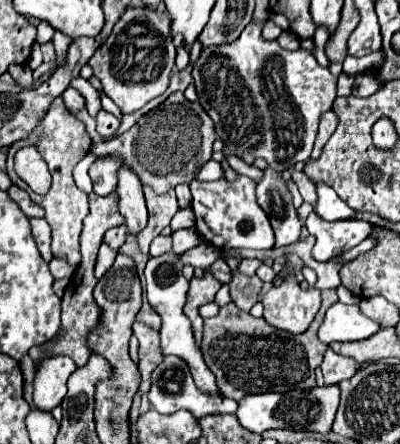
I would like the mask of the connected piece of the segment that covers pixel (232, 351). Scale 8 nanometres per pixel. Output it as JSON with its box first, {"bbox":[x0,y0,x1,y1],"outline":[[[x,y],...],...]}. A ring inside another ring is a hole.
{"bbox":[202,289,338,401],"outline":[[[336,289],[322,291],[322,303],[318,315],[310,323],[308,331],[302,335],[292,335],[274,329],[264,317],[252,317],[250,313],[228,303],[212,319],[204,321],[202,355],[206,365],[216,375],[218,387],[224,397],[240,401],[252,393],[286,393],[292,389],[312,389],[316,387],[314,369],[322,363],[326,345],[318,339],[318,327],[324,319],[326,309],[338,301]],[[274,337],[274,339],[270,339]]]}

